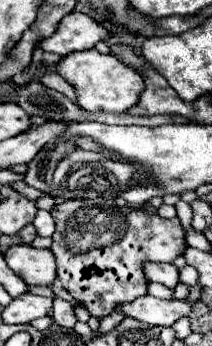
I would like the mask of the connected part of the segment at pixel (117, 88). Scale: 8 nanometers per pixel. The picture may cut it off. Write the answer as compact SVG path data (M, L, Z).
M95 48L65 56L51 70L57 72L61 78L65 78L73 86L73 90L79 94L77 100L79 100L81 108L89 110L93 114L99 114L99 112L123 114L123 112L127 112L129 108L133 108L137 104L139 94L145 88L143 78L131 66L119 62L113 56L99 54Z

